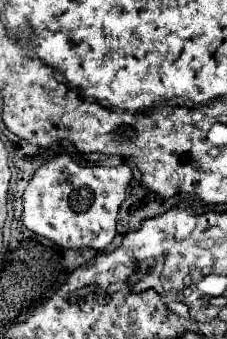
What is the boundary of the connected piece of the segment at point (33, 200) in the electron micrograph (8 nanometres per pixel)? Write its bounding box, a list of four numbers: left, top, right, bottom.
[24,153,132,249]

